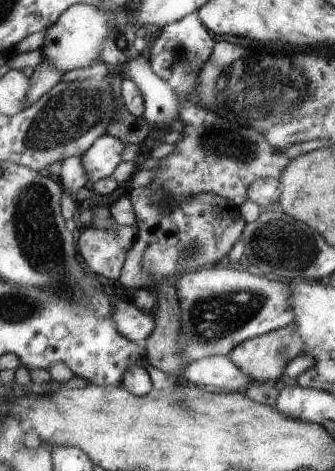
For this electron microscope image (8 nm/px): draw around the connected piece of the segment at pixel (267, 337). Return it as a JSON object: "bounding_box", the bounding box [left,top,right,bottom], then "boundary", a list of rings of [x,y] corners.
{"bounding_box":[229,324,303,381],"boundary":[[[287,324],[283,328],[247,339],[239,343],[229,354],[230,359],[240,367],[241,371],[251,375],[254,380],[280,381],[287,363],[297,357],[303,349],[303,336],[294,324]]]}

